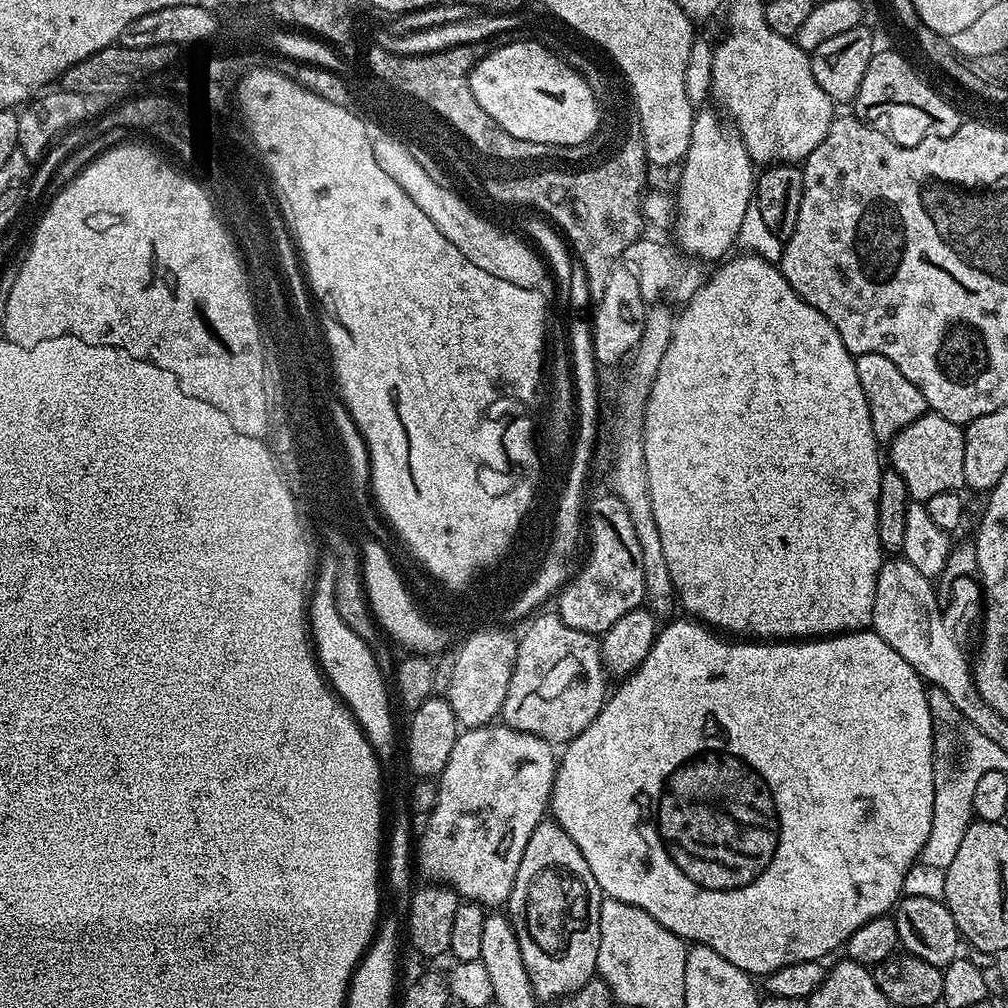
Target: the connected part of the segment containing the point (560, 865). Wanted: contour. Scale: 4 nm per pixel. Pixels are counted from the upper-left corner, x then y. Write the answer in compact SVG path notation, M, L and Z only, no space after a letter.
M545 818L530 834L530 842L526 842L526 850L522 854L522 862L518 862L518 874L514 878L514 886L508 895L506 915L512 921L512 929L518 938L518 950L522 950L522 962L528 971L528 977L532 983L532 989L537 1001L555 1002L564 999L572 992L576 992L588 980L597 975L596 963L598 962L598 942L600 941L600 901L602 893L598 882L594 882L594 874L590 872L590 866L586 866L586 858L582 858L582 850L574 846L574 838L562 830L562 826L555 819Z

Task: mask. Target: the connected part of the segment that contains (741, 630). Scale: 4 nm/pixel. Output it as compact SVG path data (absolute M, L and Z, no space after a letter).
M739 254L739 255L740 255L740 256L736 256L736 255L733 255L733 256L732 256L732 257L731 257L731 258L728 258L728 259L725 259L725 260L724 260L724 261L723 261L723 263L721 263L721 264L720 264L720 265L719 265L719 267L720 267L720 266L721 266L721 268L720 268L720 269L718 269L718 270L717 270L717 272L716 272L716 273L714 273L714 274L713 274L713 276L712 276L712 273L711 273L711 275L709 275L709 276L708 276L708 277L707 277L707 279L705 279L705 280L704 280L704 282L703 282L703 284L702 284L702 285L700 285L700 287L699 287L699 288L698 288L698 289L697 289L697 290L696 290L696 291L695 291L695 292L694 292L694 293L693 293L693 295L692 295L692 296L691 296L691 297L689 297L689 299L688 299L688 300L687 300L687 301L686 301L686 303L685 303L685 304L684 304L684 305L683 305L683 308L684 308L684 313L682 313L682 314L681 314L681 316L679 316L679 315L677 315L677 316L676 316L676 317L675 317L675 320L674 320L674 327L673 327L673 330L672 330L672 341L671 341L671 342L670 342L670 346L669 346L669 347L668 347L668 349L667 349L667 350L666 350L666 354L665 354L665 355L664 355L664 357L663 357L663 358L662 358L662 362L661 362L661 363L660 363L660 365L659 365L659 366L658 366L658 372L657 372L657 374L656 374L656 377L655 377L655 378L654 378L654 382L653 382L653 383L652 383L652 387L651 387L651 388L649 388L649 389L647 389L647 392L646 392L646 399L645 399L645 400L644 400L644 401L643 401L643 404L642 404L642 407L643 407L643 410L644 410L644 418L643 418L643 421L642 421L642 441L643 441L643 458L644 458L644 462L645 462L645 464L646 464L646 478L647 478L647 479L648 479L648 489L649 489L649 490L650 490L650 506L654 506L654 523L655 523L655 525L657 525L657 526L658 526L658 535L659 535L659 537L661 537L661 538L662 538L662 554L666 554L666 566L667 566L667 567L668 567L668 569L669 569L669 570L670 570L670 578L671 578L671 579L672 579L672 586L673 586L673 589L674 589L674 592L675 592L675 595L676 595L676 596L677 596L677 597L678 597L678 604L679 604L679 607L680 607L680 604L681 604L681 606L682 606L682 607L684 607L684 608L685 608L685 610L686 610L686 611L688 611L688 612L685 612L685 613L687 613L687 615L688 615L688 616L689 616L689 617L692 617L692 618L695 618L695 619L696 619L696 620L697 620L697 621L699 621L699 623L701 623L701 624L703 624L703 625L705 625L705 626L707 626L707 627L709 627L709 628L711 628L711 629L713 629L713 630L715 630L715 631L716 631L716 632L717 632L717 633L720 633L720 634L731 634L731 635L732 635L732 636L733 636L733 637L736 637L736 638L759 638L759 639L760 639L760 640L761 640L761 641L764 641L764 642L799 642L799 641L802 641L802 640L807 640L807 639L809 639L809 638L823 638L823 637L825 637L825 636L835 636L835 635L837 635L837 634L843 634L843 633L846 633L846 632L862 632L862 631L865 631L865 630L868 630L868 629L871 629L871 628L872 628L872 615L873 615L873 614L874 614L874 590L875 590L875 589L876 589L876 583L877 583L877 582L878 582L878 574L879 574L879 573L880 573L880 567L882 567L882 565L884 565L884 562L885 562L885 559L886 559L886 553L885 553L885 551L884 551L884 549L882 549L882 548L881 548L881 546L880 546L880 542L879 542L879 536L878 536L878 502L879 502L879 480L880 480L880 476L881 476L881 471L882 471L882 464L880 464L880 448L881 448L881 445L880 445L880 444L879 444L879 443L878 443L878 441L877 441L877 440L876 440L876 439L875 439L875 438L874 438L874 426L873 426L873 425L872 425L872 423L871 423L871 422L870 422L870 406L869 406L869 405L868 405L868 403L867 403L867 402L866 402L866 394L862 394L862 382L858 382L858 370L857 370L857 369L856 369L856 357L855 357L855 356L853 356L853 355L852 355L852 352L851 352L851 351L850 351L850 350L846 350L846 346L845 346L845 345L844 345L844 343L843 343L843 342L842 342L842 338L841 338L841 337L840 337L840 335L839 335L839 334L838 334L838 330L834 330L834 326L830 326L830 322L829 322L829 321L828 321L828 319L826 319L826 318L825 318L825 316L824 316L824 315L822 315L822 314L821 314L821 313L820 313L820 312L819 312L819 310L817 310L817 308L815 308L815 307L814 307L814 306L810 306L810 305L809 305L809 304L808 304L808 303L807 303L807 302L806 302L806 301L805 301L805 300L804 300L804 299L802 299L802 297L800 297L800 295L798 295L798 294L797 294L797 293L796 293L796 291L794 291L794 290L793 290L793 289L792 289L792 287L791 287L791 286L790 286L790 282L786 282L786 278L785 278L785 277L784 277L784 275L782 275L782 274L781 274L781 273L780 273L780 269L779 269L779 267L777 267L777 265L776 265L776 264L775 264L775 263L773 263L773 261L770 261L770 260L764 260L764 259L762 259L762 257L760 257L760 256L753 256L753 255L751 255L751 254Z

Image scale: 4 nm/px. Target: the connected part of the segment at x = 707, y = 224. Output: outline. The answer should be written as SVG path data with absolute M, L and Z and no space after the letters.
M706 110L695 113L688 153L678 168L680 185L674 195L676 240L685 257L701 256L704 260L719 261L733 251L742 218L754 202L757 173L752 172L754 163L741 141L735 135L724 133L714 113L702 111Z

